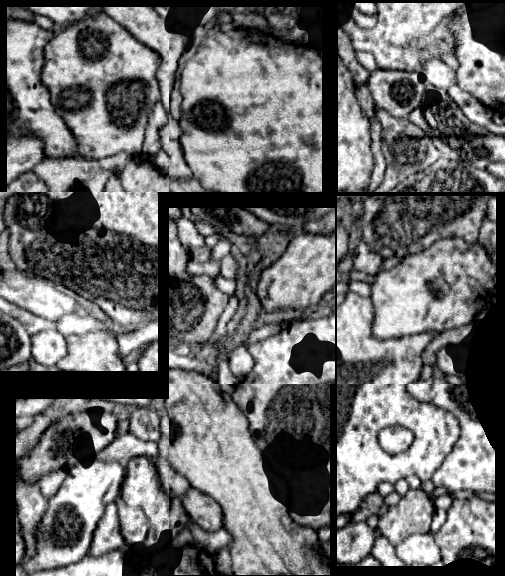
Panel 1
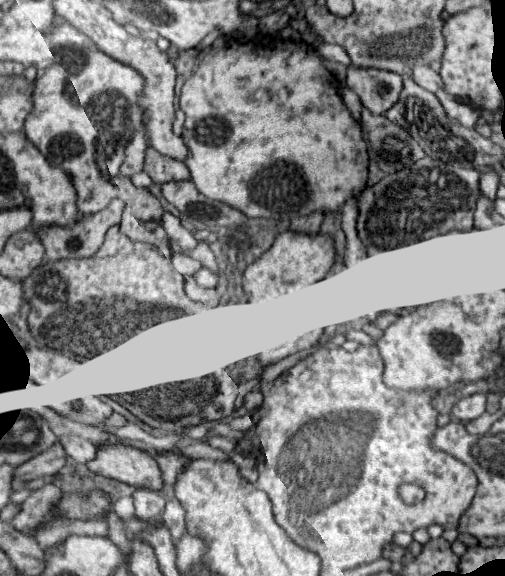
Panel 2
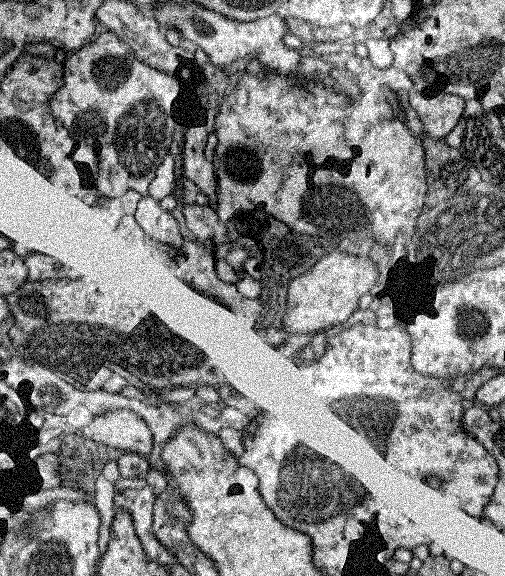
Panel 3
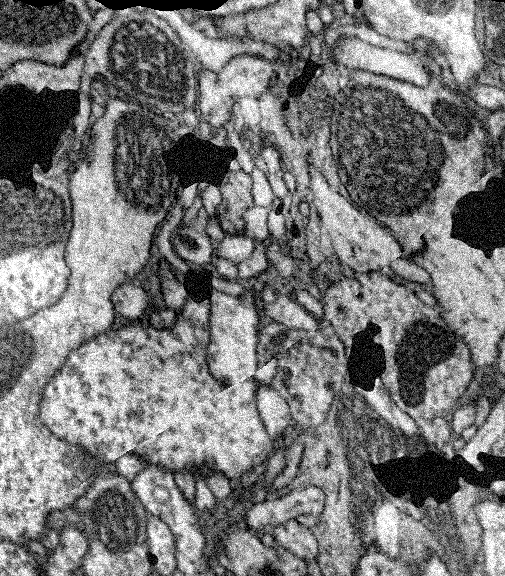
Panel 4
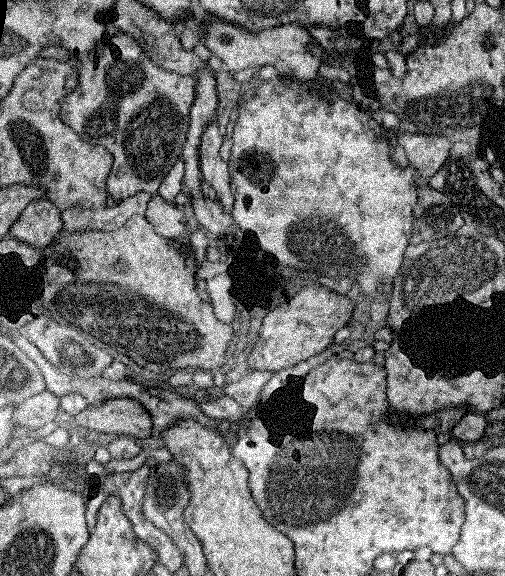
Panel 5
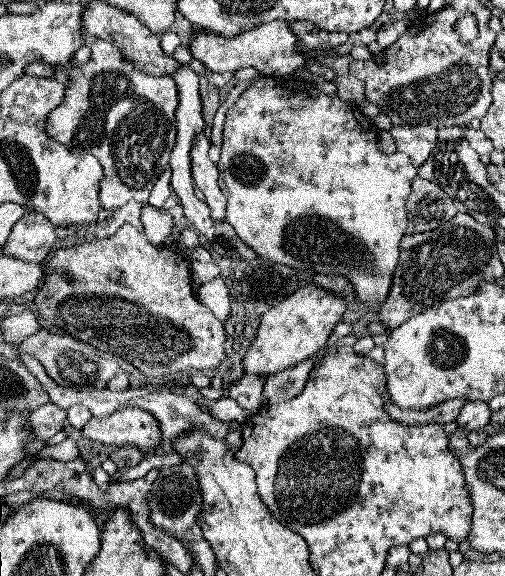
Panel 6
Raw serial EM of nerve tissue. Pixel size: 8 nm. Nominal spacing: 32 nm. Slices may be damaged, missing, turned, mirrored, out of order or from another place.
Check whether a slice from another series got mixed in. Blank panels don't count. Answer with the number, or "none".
4

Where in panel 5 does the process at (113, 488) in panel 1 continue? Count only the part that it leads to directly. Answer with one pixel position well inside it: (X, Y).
(32, 541)

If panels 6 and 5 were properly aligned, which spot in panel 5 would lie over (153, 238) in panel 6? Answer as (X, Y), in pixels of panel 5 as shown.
(160, 231)

